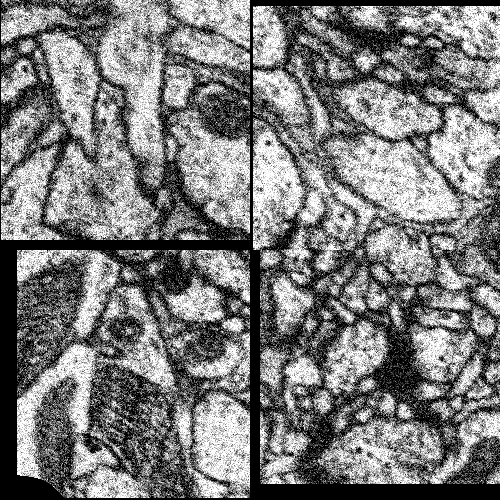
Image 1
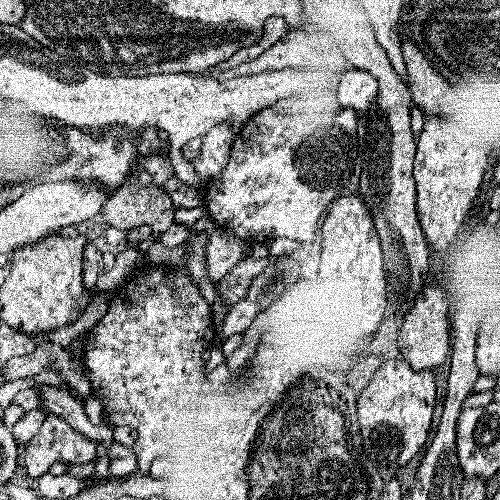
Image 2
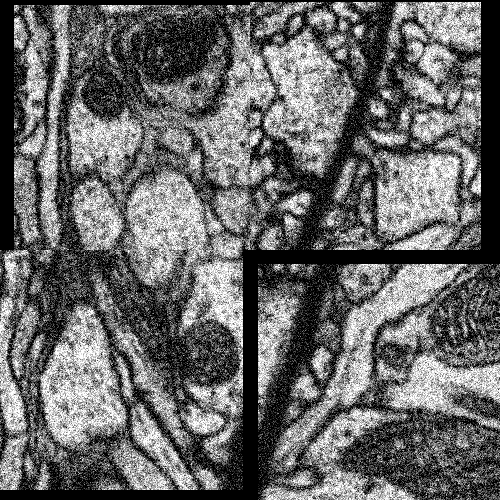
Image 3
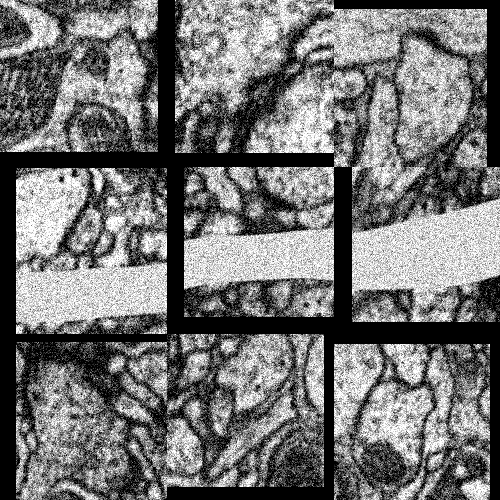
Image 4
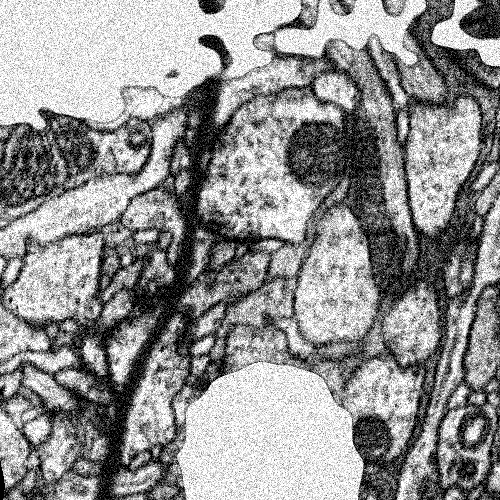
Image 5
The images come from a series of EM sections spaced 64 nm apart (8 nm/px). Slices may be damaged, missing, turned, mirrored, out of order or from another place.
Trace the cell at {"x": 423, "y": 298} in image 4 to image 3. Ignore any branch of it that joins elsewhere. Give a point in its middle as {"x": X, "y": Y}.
{"x": 98, "y": 222}

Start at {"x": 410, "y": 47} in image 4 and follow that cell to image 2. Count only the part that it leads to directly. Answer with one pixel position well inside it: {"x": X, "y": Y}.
{"x": 450, "y": 163}

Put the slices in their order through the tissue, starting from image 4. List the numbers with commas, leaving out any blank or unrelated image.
4, 1, 3, 5, 2

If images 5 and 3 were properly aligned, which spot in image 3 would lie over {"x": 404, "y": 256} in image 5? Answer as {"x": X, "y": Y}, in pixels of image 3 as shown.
{"x": 93, "y": 263}

